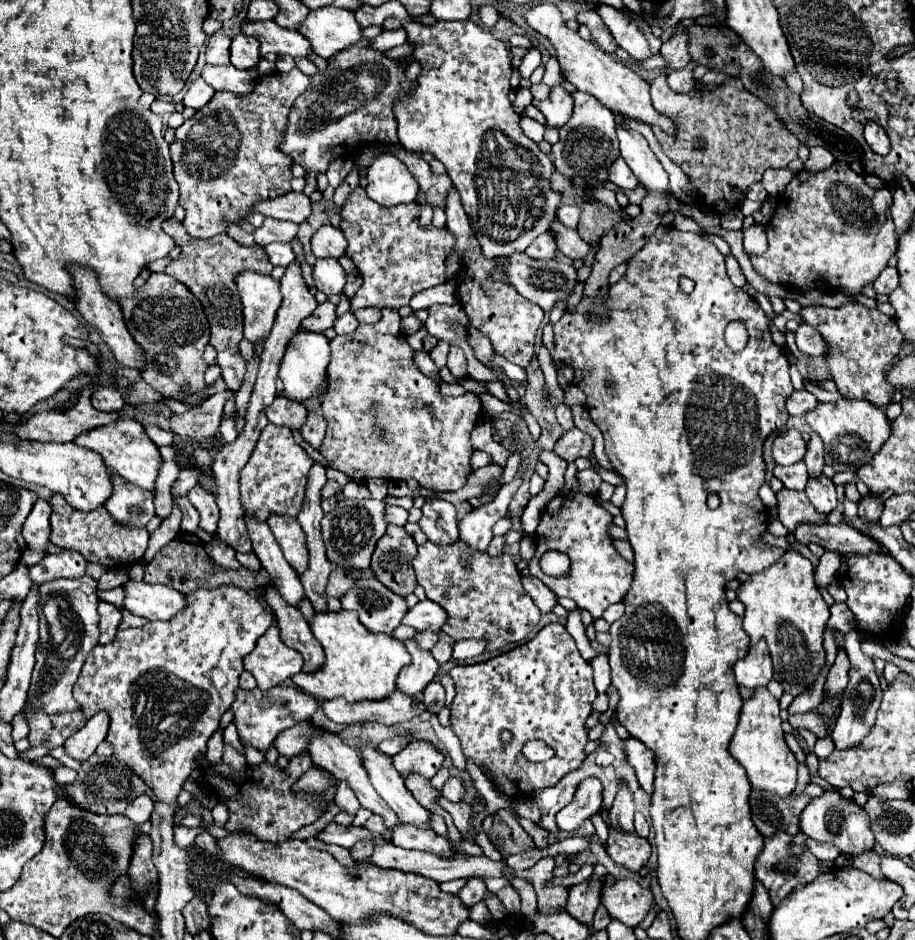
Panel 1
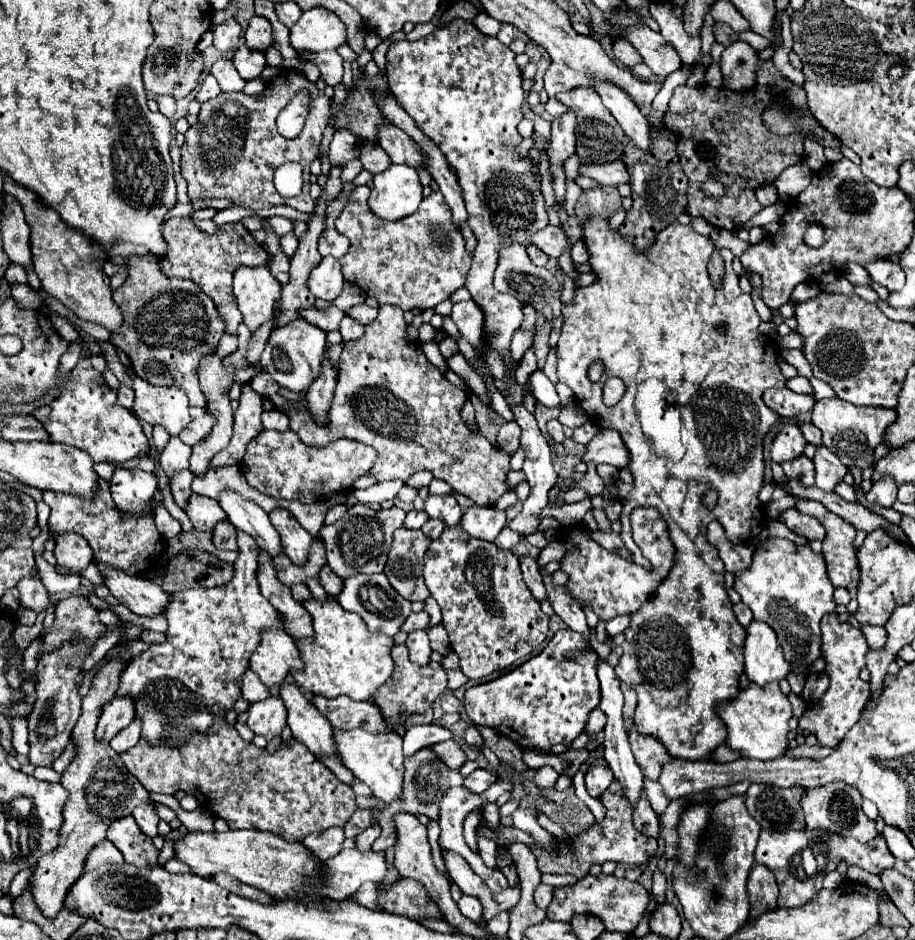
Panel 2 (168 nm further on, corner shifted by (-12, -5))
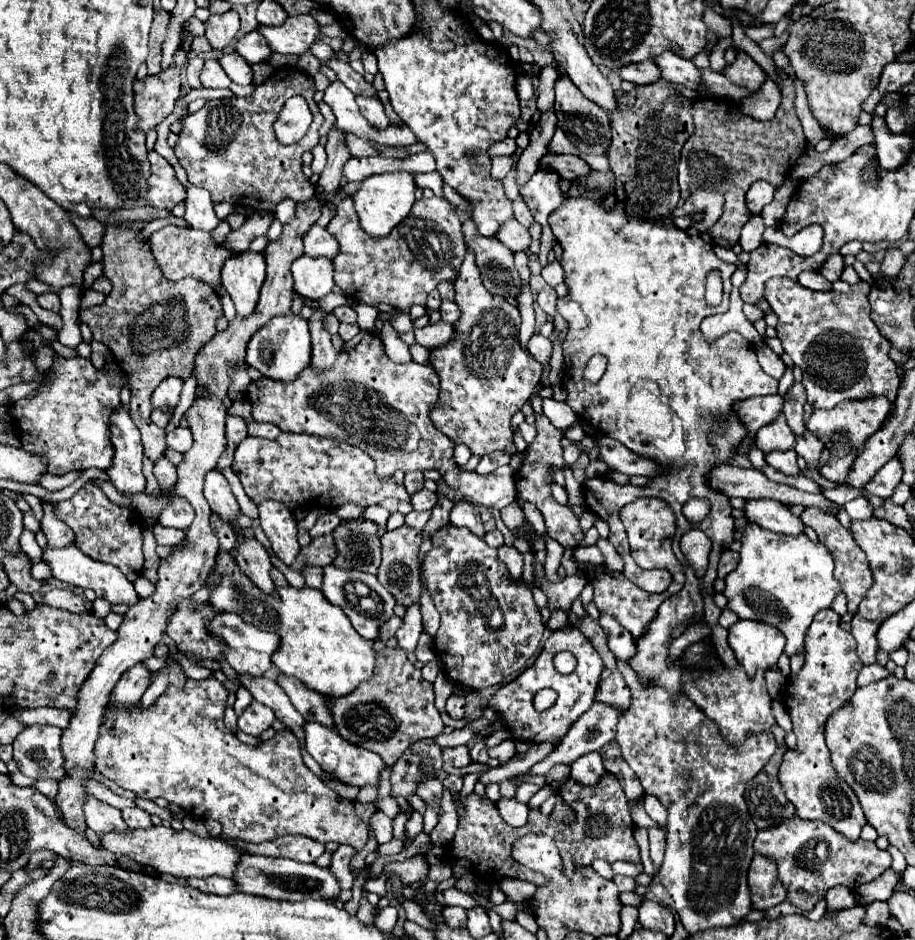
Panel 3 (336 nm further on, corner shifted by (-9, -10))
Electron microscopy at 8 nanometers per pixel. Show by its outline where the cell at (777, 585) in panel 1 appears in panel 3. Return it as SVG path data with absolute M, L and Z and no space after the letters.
M746 525L742 535L742 547L740 547L740 561L738 567L726 577L726 589L724 595L728 597L728 607L738 613L740 619L752 619L762 621L772 627L782 629L782 635L786 637L786 655L796 655L804 649L804 637L806 631L814 619L814 615L820 609L826 609L832 605L834 597L840 593L838 581L832 577L834 561L832 555L826 551L822 543L812 543L806 535L790 537L790 535L778 535L770 533L756 525Z

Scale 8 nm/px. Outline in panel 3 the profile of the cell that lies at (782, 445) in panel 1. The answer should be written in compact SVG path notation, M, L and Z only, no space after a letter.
M782 415L774 423L762 427L756 433L756 447L764 453L790 451L790 449L794 449L794 443L796 443L796 437L790 431L790 427L786 427L786 419L782 419Z

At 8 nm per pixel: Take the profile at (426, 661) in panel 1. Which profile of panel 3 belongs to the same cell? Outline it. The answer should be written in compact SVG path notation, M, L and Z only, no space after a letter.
M410 605L404 617L404 625L396 631L398 647L402 647L406 653L414 653L418 639L422 633L422 615L420 615L420 605Z

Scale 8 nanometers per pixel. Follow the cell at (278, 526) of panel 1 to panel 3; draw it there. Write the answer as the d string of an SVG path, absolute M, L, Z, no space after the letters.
M262 501L258 505L258 511L260 511L260 517L258 517L260 527L270 539L274 553L282 563L290 565L300 551L300 543L296 537L298 529L296 529L296 519L292 511L278 501Z

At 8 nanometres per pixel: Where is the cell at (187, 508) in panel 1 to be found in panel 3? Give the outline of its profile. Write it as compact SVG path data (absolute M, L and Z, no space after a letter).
M160 457L154 463L154 475L156 475L162 491L172 491L174 489L174 483L176 483L178 475L176 475L176 467L166 457Z

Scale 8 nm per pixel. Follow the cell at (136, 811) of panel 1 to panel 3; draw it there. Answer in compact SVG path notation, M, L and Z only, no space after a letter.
M134 807L134 809L124 809L122 811L122 817L126 821L126 825L130 829L146 829L146 827L152 827L150 823L150 813Z

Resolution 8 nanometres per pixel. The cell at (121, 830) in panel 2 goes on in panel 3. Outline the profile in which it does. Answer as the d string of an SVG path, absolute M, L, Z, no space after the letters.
M96 797L86 799L84 813L86 813L88 827L92 831L96 831L96 835L102 835L102 831L128 831L128 827L124 825L122 813L118 809L98 801Z

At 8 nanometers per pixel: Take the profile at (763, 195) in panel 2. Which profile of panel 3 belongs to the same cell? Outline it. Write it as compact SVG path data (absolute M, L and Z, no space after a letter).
M758 181L758 183L750 185L748 195L746 195L746 205L752 211L752 215L760 215L762 207L774 199L774 191L776 189L766 181Z

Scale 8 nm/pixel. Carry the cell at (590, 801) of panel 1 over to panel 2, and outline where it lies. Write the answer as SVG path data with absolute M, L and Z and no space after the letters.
M603 758L595 760L585 772L585 786L587 786L589 796L593 798L599 798L611 784L611 780L613 780L613 772L609 770L609 766L605 766Z

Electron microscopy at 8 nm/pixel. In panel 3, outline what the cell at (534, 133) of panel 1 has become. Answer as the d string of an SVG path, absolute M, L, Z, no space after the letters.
M520 147L514 153L510 153L510 155L496 155L492 159L492 177L494 179L504 179L514 169L516 161L520 159L520 155L522 155Z

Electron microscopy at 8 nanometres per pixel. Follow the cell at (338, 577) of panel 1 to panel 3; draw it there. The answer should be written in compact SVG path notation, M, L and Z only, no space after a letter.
M306 567L302 571L302 575L304 575L308 587L312 587L312 589L320 589L322 587L322 567Z

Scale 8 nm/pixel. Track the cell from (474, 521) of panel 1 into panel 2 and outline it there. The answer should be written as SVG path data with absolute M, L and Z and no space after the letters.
M471 506L461 516L461 528L473 538L493 542L495 536L505 528L505 512L499 512L493 506Z

